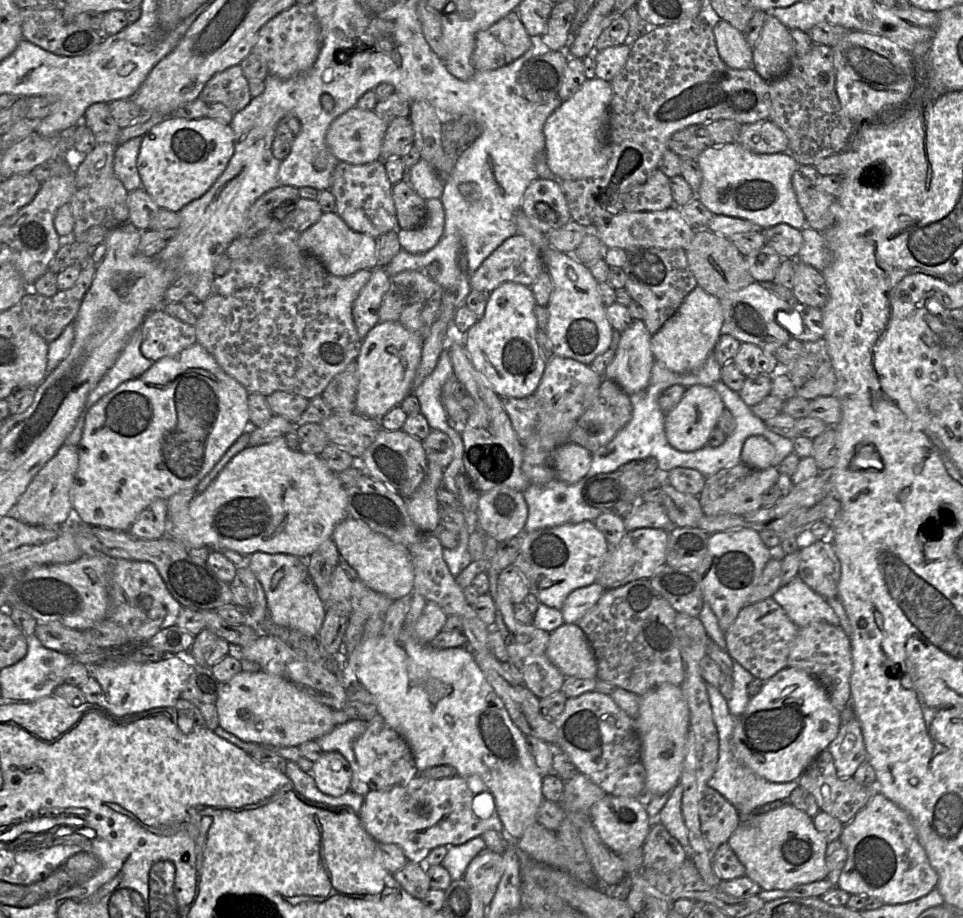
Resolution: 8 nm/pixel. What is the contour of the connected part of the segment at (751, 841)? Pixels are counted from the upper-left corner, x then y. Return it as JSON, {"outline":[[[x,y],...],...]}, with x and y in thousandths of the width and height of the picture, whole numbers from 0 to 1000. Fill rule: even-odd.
{"outline":[[[818,873],[798,885],[784,885],[777,890],[771,890],[755,918],[773,942],[774,954],[784,960],[792,969],[818,969],[829,963],[860,955],[857,937],[860,916],[846,903],[843,890]]]}

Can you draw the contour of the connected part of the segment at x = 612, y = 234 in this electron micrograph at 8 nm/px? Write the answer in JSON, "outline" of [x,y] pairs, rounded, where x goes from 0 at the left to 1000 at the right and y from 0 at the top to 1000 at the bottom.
{"outline":[[[707,224],[696,225],[692,229],[679,231],[655,231],[648,228],[636,236],[619,239],[617,242],[619,257],[631,270],[652,272],[659,269],[679,269],[713,272],[721,258],[722,249],[710,239],[706,227]]]}

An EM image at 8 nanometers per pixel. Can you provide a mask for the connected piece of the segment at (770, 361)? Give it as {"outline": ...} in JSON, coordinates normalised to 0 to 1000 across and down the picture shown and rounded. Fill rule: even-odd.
{"outline":[[[769,374],[761,394],[774,411],[803,410],[810,402],[805,387],[794,383],[788,377],[780,374]]]}

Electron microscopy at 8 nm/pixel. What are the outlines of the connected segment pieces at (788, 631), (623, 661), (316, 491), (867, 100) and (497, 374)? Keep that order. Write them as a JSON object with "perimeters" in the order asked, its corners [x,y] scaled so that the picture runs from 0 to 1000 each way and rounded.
{"perimeters":[[[[803,650],[773,659],[753,688],[754,710],[784,739],[798,741],[809,730],[818,725],[819,708],[829,683]]],[[[664,630],[641,641],[629,642],[621,656],[599,676],[616,707],[620,740],[664,758],[687,744],[705,747],[710,737],[710,724],[700,680],[702,669],[695,655],[679,641],[675,630]]],[[[290,475],[279,483],[258,486],[241,499],[215,533],[199,544],[195,553],[188,559],[187,566],[180,570],[174,565],[174,576],[171,584],[189,590],[196,599],[214,595],[220,600],[242,599],[251,605],[274,601],[278,603],[301,603],[319,609],[335,590],[345,585],[348,574],[359,563],[361,563],[360,537],[350,515],[337,505],[332,496],[305,491],[300,488],[296,475]]],[[[883,33],[864,50],[868,81],[868,99],[879,125],[895,133],[917,121],[935,117],[947,105],[951,83],[946,59],[914,38]]],[[[525,306],[510,317],[503,343],[485,359],[483,379],[491,399],[519,432],[544,434],[555,429],[568,391],[557,369],[557,327],[549,312]]]]}

